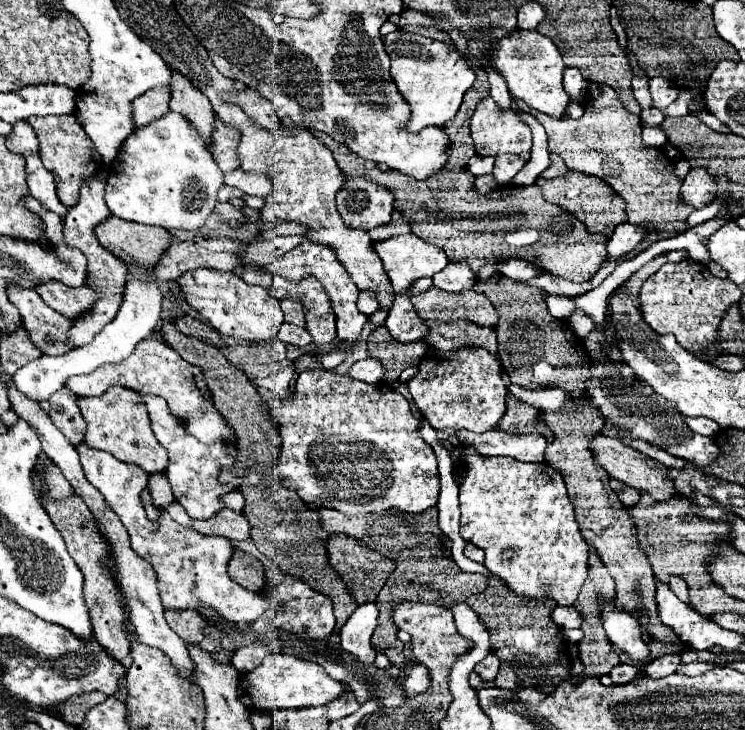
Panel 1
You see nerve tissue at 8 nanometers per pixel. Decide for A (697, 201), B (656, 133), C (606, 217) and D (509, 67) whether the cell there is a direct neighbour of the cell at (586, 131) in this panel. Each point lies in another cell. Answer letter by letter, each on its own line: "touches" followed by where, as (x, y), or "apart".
A: touches (682, 198)
B: touches (645, 142)
C: touches (608, 184)
D: touches (539, 110)

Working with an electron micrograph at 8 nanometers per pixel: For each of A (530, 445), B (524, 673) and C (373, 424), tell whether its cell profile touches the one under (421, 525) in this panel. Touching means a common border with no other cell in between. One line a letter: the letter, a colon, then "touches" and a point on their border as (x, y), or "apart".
A: apart
B: touches (479, 592)
C: touches (379, 511)

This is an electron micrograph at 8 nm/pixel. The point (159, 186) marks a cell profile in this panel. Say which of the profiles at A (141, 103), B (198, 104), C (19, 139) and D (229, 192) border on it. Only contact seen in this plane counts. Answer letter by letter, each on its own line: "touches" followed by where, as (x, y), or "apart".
A: touches (154, 119)
B: touches (193, 125)
C: apart
D: touches (218, 190)

